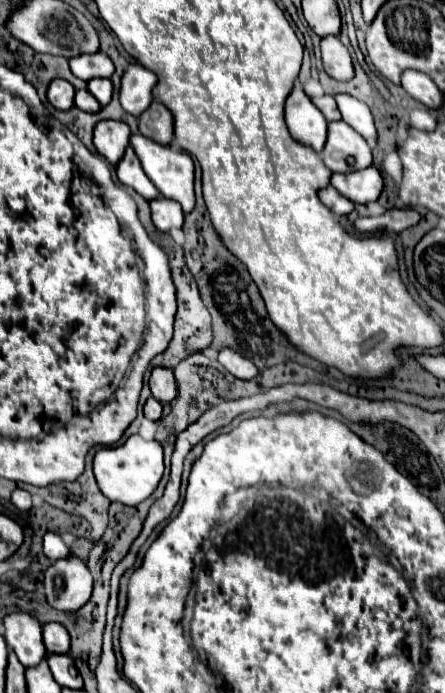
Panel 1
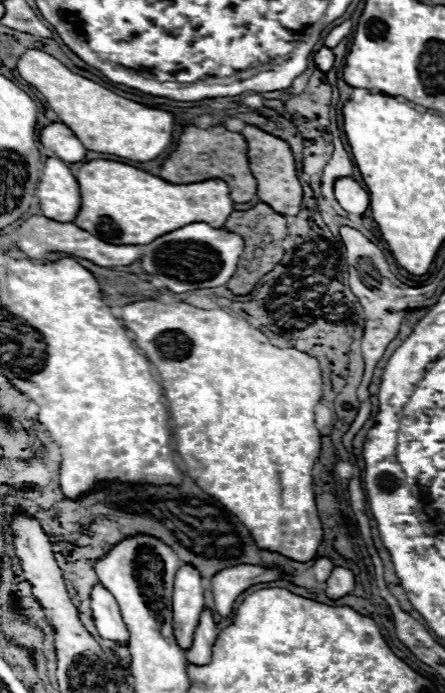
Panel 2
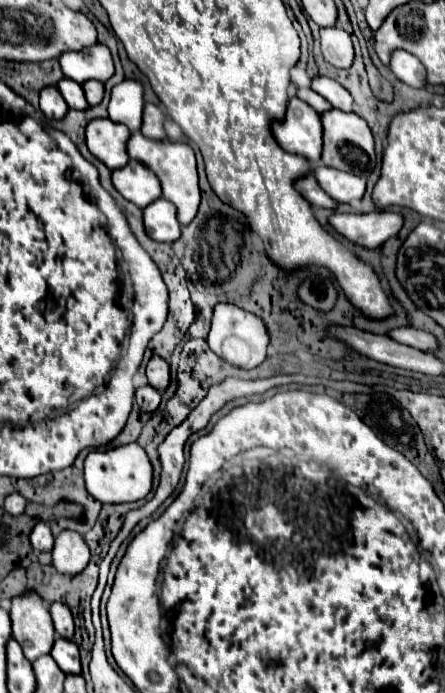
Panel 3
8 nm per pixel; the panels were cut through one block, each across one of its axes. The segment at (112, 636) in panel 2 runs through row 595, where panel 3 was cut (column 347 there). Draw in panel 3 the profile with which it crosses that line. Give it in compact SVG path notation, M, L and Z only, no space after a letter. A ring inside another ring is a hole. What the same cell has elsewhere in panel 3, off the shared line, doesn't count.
M314 76L310 82L310 88L314 92L318 92L320 96L324 96L334 108L340 108L344 112L352 112L352 96L336 80L332 80L328 76Z

